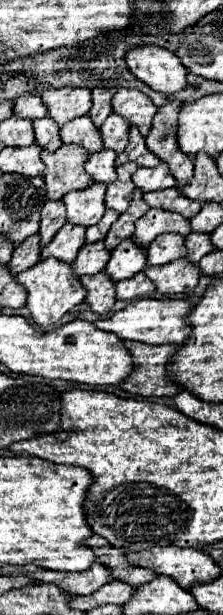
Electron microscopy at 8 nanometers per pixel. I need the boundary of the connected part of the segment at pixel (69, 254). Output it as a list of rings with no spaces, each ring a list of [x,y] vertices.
[[[66,222],[60,228],[60,232],[52,238],[52,242],[42,248],[42,258],[54,256],[62,262],[72,264],[76,260],[78,250],[84,246],[84,242],[86,242],[86,228],[80,224]]]

